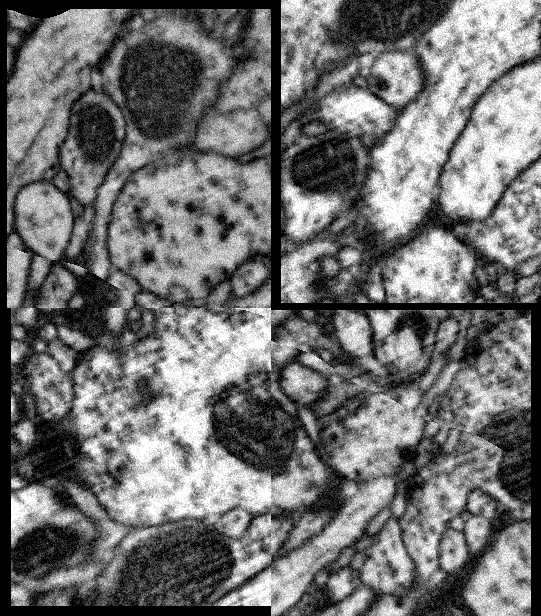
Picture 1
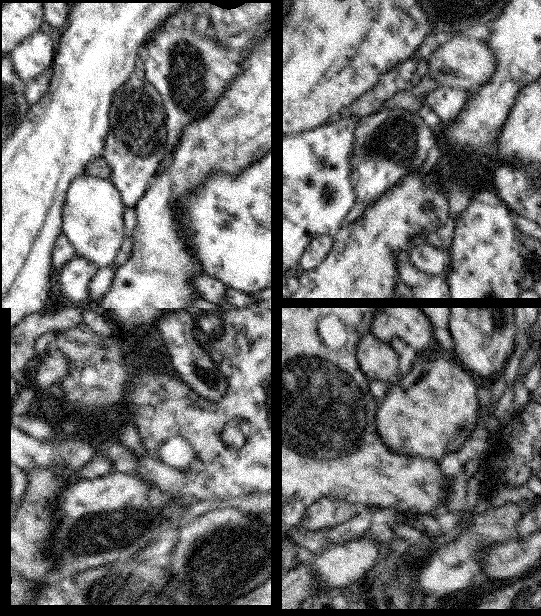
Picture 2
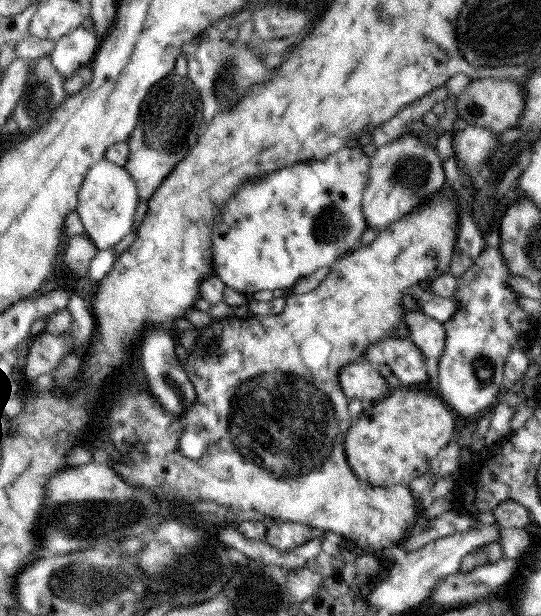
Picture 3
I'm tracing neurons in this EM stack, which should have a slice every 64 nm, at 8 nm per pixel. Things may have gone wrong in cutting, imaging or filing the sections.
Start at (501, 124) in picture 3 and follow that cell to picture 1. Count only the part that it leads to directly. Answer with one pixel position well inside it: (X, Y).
(396, 78)

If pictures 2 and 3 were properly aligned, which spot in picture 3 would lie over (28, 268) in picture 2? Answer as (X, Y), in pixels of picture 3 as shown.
(38, 239)

